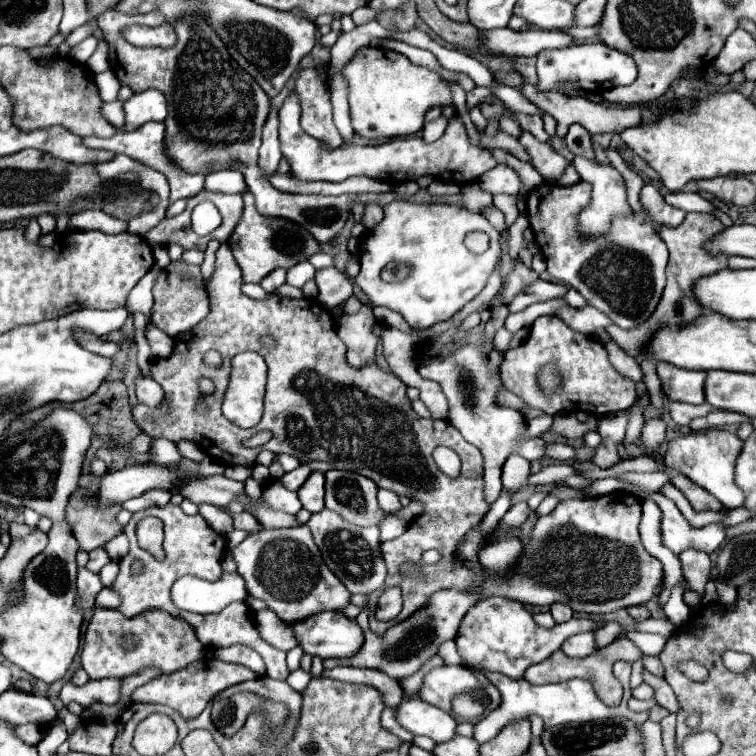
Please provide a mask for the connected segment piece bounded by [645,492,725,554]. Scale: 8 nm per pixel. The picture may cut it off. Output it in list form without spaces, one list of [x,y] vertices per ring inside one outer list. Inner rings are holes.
[[[649,492],[645,498],[651,498],[661,508],[661,512],[663,512],[663,520],[661,520],[663,544],[669,550],[673,550],[675,554],[681,554],[687,548],[695,548],[695,550],[711,554],[725,540],[723,524],[707,524],[703,528],[693,528],[685,520],[685,516],[679,512],[679,508],[675,506],[673,500],[665,498],[659,492]]]

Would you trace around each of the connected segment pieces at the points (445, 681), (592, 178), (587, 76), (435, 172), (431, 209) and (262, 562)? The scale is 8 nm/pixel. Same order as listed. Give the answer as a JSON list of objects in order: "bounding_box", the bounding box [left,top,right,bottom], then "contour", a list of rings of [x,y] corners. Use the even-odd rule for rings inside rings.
[{"bounding_box":[419,666,501,716],"contour":[[[449,666],[433,668],[425,676],[425,682],[419,688],[419,694],[421,694],[421,700],[433,706],[439,706],[445,712],[451,712],[451,702],[455,696],[477,688],[485,690],[489,698],[483,714],[487,716],[487,712],[493,712],[501,704],[501,694],[481,672],[475,672],[469,668],[449,668]]]},{"bounding_box":[573,156,633,238],"contour":[[[575,156],[573,166],[577,168],[581,180],[589,182],[593,186],[593,194],[591,194],[591,202],[583,208],[583,212],[579,212],[577,216],[577,232],[581,238],[595,238],[595,236],[605,236],[611,228],[611,220],[615,216],[629,216],[633,214],[633,210],[627,204],[627,192],[625,192],[625,180],[623,176],[613,168],[613,166],[605,166],[599,162],[591,162],[583,156]]]},{"bounding_box":[537,42,637,92],"contour":[[[595,42],[595,44],[573,44],[569,48],[561,48],[561,50],[541,50],[541,54],[537,54],[537,88],[539,92],[551,92],[557,90],[563,84],[575,84],[577,88],[585,88],[585,90],[601,90],[603,86],[607,88],[615,88],[615,86],[627,86],[637,78],[637,66],[633,62],[631,56],[609,48],[603,42]]]},{"bounding_box":[279,92,497,186],"contour":[[[291,92],[279,110],[279,140],[283,156],[289,158],[291,172],[301,180],[343,182],[351,176],[369,176],[395,186],[395,182],[417,180],[421,176],[439,176],[445,180],[475,182],[479,180],[479,176],[483,176],[483,172],[495,168],[497,164],[495,156],[487,148],[473,146],[469,142],[467,128],[459,116],[453,116],[449,120],[445,134],[431,144],[425,144],[423,138],[415,136],[415,138],[395,138],[379,146],[347,142],[335,150],[325,150],[319,140],[307,136],[299,126],[299,116],[301,116],[299,98],[295,92]]]},{"bounding_box":[355,200,501,328],"contour":[[[397,200],[385,206],[385,218],[377,224],[361,242],[361,272],[355,278],[355,284],[367,294],[373,306],[385,306],[399,312],[411,328],[429,328],[437,322],[449,320],[455,312],[459,312],[467,302],[471,302],[487,284],[489,276],[493,274],[495,266],[499,264],[501,248],[499,248],[499,232],[491,228],[485,216],[465,210],[463,206],[449,206],[449,204],[413,204],[405,200]],[[479,230],[489,234],[491,246],[485,254],[473,254],[465,248],[463,240],[469,232]],[[387,262],[401,262],[409,266],[409,276],[403,282],[383,282],[379,272]]]},{"bounding_box":[231,524,351,624],"contour":[[[307,524],[249,534],[239,546],[231,548],[231,556],[237,562],[237,572],[245,580],[247,592],[263,600],[287,624],[295,624],[323,610],[343,610],[351,602],[347,588],[323,564]]]}]

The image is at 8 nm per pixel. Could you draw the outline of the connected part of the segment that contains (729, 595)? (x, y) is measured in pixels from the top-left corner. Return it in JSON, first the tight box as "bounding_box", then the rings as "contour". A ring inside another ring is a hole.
{"bounding_box":[717,582,737,606],"contour":[[[717,582],[717,592],[719,592],[719,604],[723,604],[723,606],[735,606],[737,590],[733,586]]]}

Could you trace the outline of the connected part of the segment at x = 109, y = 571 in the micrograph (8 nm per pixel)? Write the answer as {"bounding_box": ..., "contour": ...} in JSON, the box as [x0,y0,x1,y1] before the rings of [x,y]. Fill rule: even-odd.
{"bounding_box":[99,562,119,586],"contour":[[[109,562],[101,572],[99,572],[99,578],[101,578],[101,582],[105,584],[105,586],[111,586],[113,582],[115,582],[115,576],[117,576],[117,572],[119,572],[119,566],[117,566],[117,562]]]}

